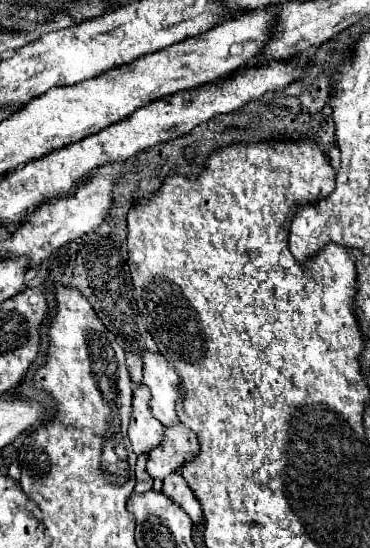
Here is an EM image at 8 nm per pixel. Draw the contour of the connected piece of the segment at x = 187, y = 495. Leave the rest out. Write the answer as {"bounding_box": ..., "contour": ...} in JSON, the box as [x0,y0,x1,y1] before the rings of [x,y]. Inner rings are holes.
{"bounding_box":[162,474,202,524],"contour":[[[174,474],[174,476],[166,476],[164,480],[164,490],[162,490],[168,498],[172,498],[176,504],[180,504],[188,516],[192,518],[194,524],[198,524],[202,520],[202,508],[200,508],[200,502],[198,498],[194,496],[192,488],[186,484],[186,480],[180,476],[180,474]]]}

